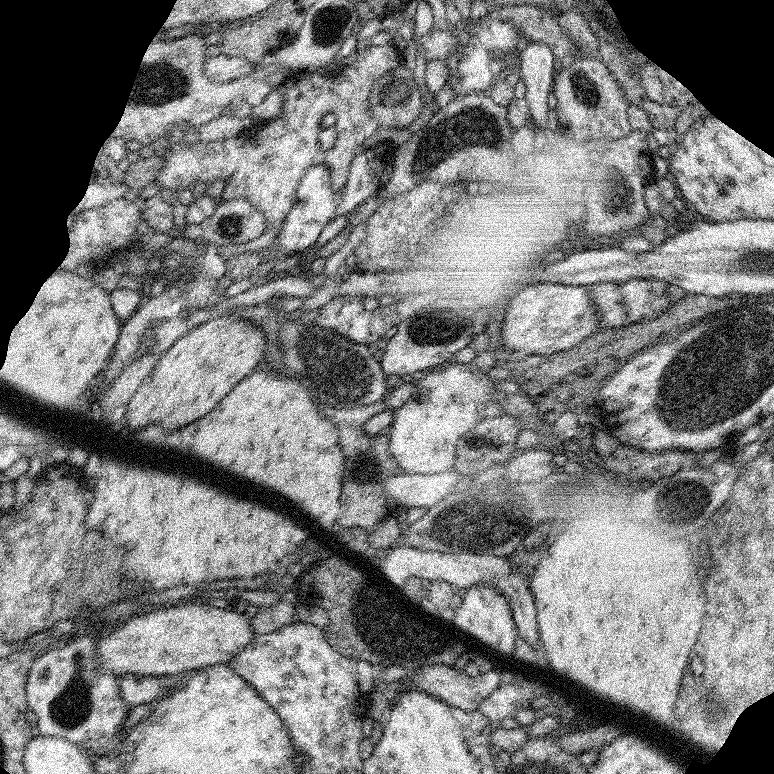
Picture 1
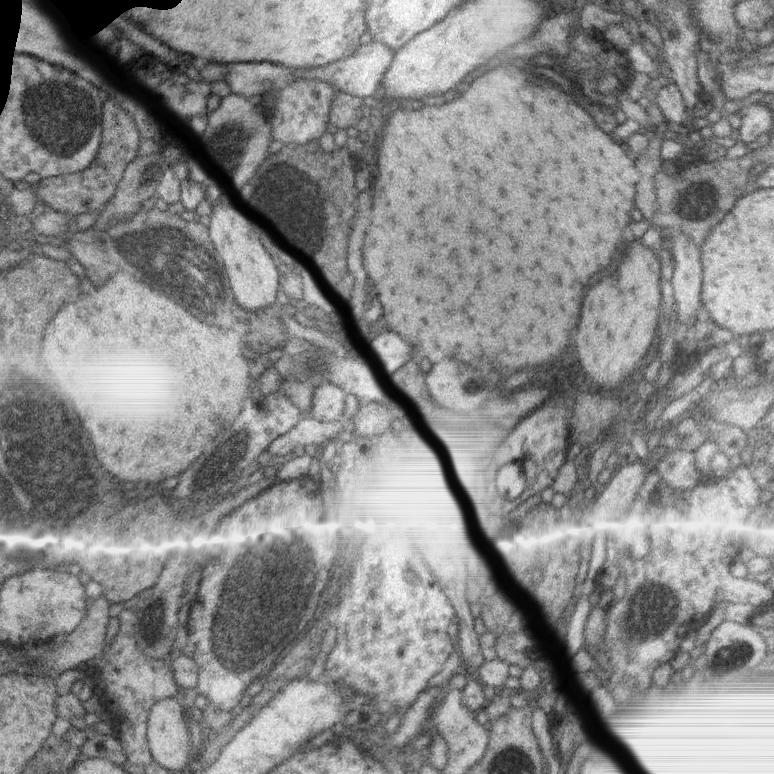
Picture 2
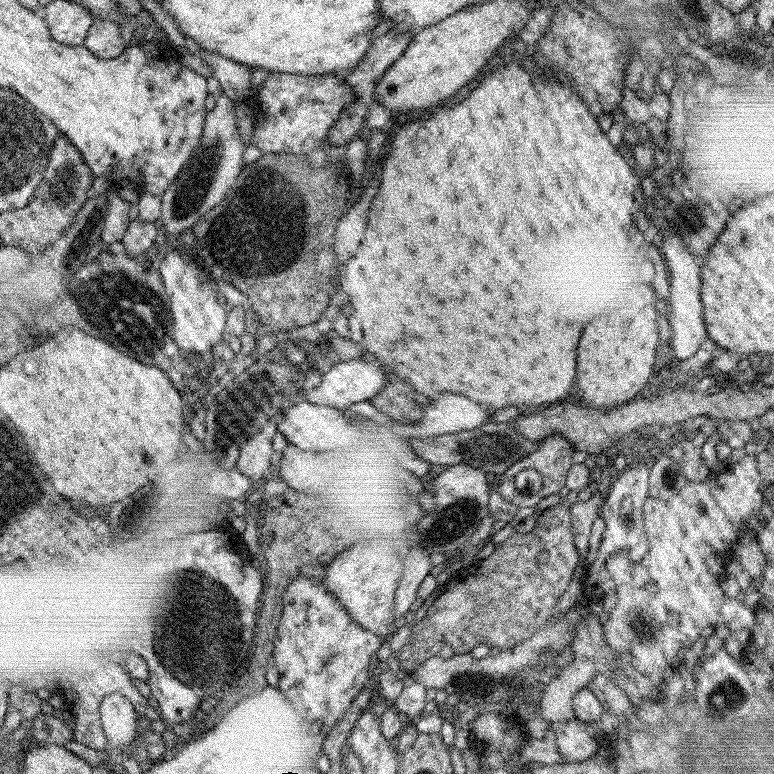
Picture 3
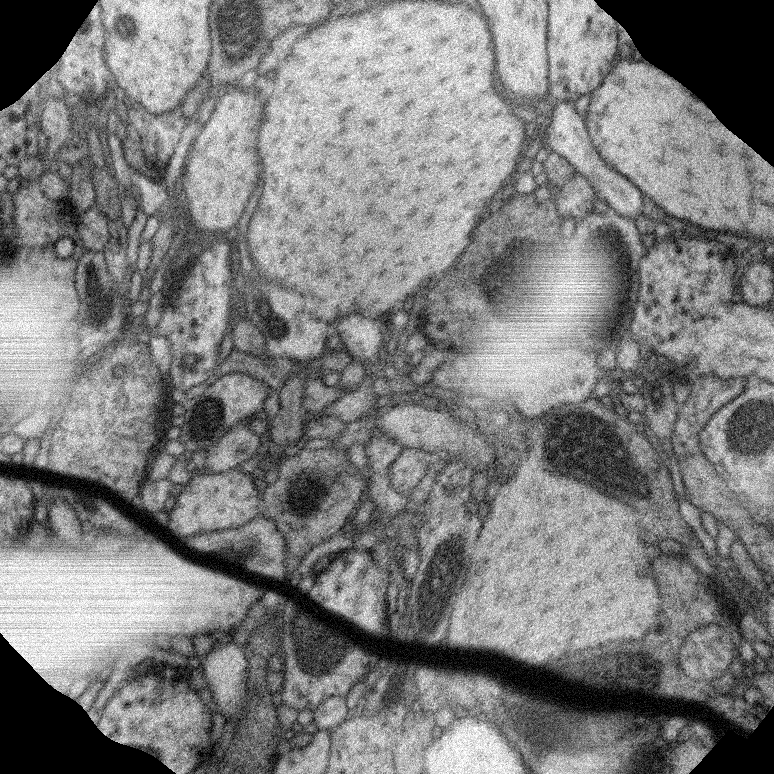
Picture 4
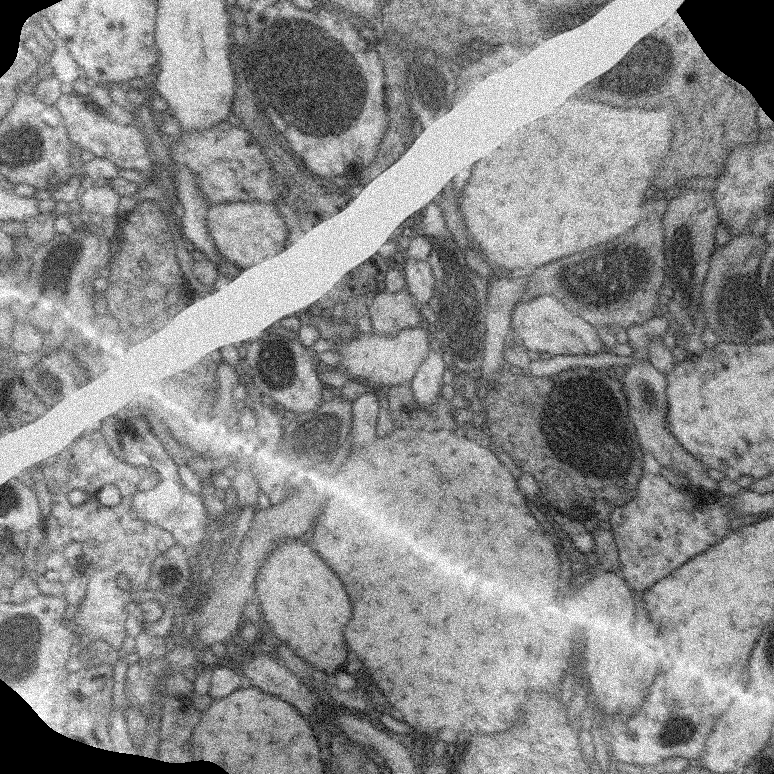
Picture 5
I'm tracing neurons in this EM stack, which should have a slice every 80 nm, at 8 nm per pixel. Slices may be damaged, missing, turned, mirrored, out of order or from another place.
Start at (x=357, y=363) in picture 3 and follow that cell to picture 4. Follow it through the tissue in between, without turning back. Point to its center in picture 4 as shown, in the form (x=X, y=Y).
(x=363, y=336)

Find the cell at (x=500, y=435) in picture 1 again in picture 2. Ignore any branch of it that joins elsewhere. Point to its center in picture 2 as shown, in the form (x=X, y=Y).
(x=372, y=419)

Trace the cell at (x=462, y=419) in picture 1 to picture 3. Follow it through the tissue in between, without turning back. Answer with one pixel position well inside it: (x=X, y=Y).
(x=316, y=428)

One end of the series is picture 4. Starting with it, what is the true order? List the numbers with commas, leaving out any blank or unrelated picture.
4, 2, 3, 5, 1

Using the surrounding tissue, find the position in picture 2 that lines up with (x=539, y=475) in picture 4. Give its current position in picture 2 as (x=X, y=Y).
(x=215, y=332)

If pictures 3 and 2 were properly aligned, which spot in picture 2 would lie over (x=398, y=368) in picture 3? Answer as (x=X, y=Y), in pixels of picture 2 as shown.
(x=411, y=343)

